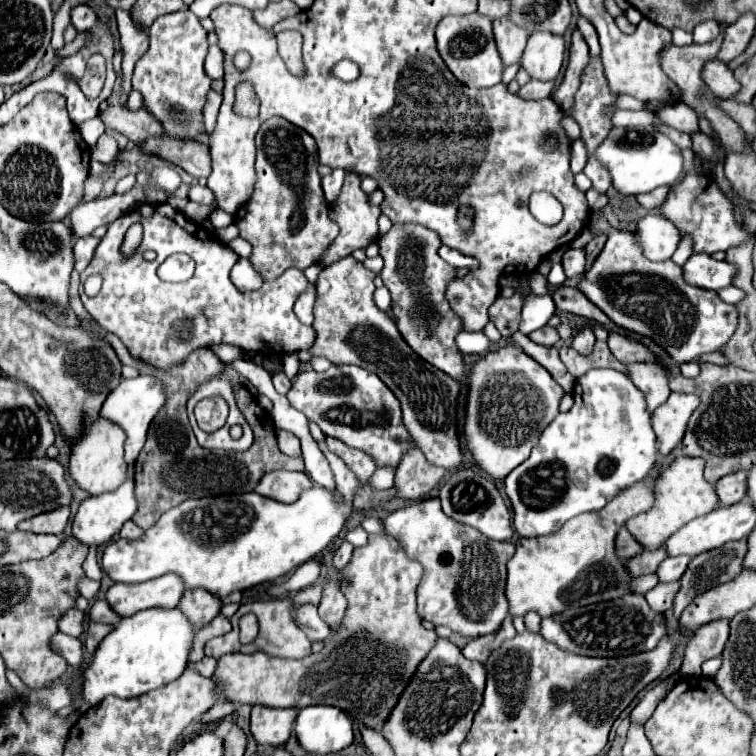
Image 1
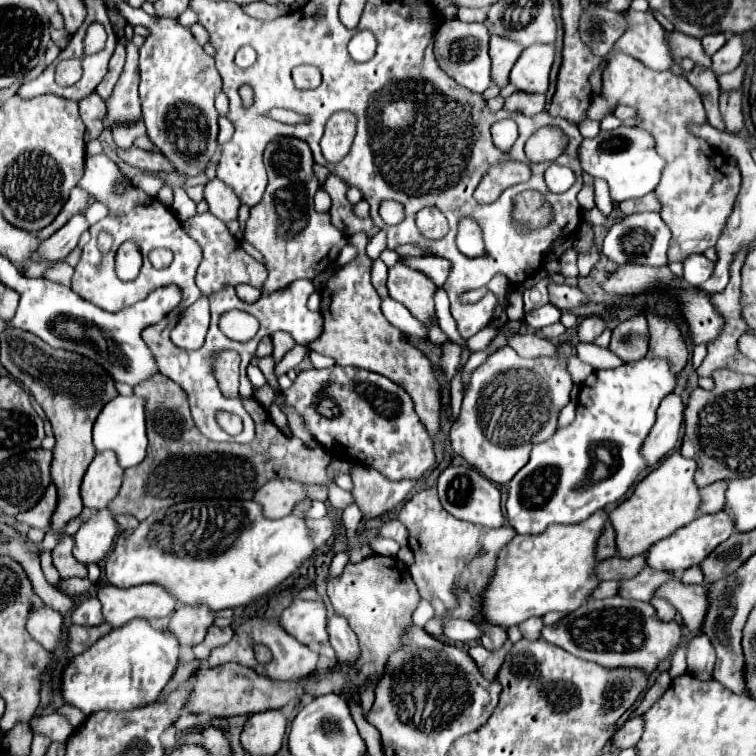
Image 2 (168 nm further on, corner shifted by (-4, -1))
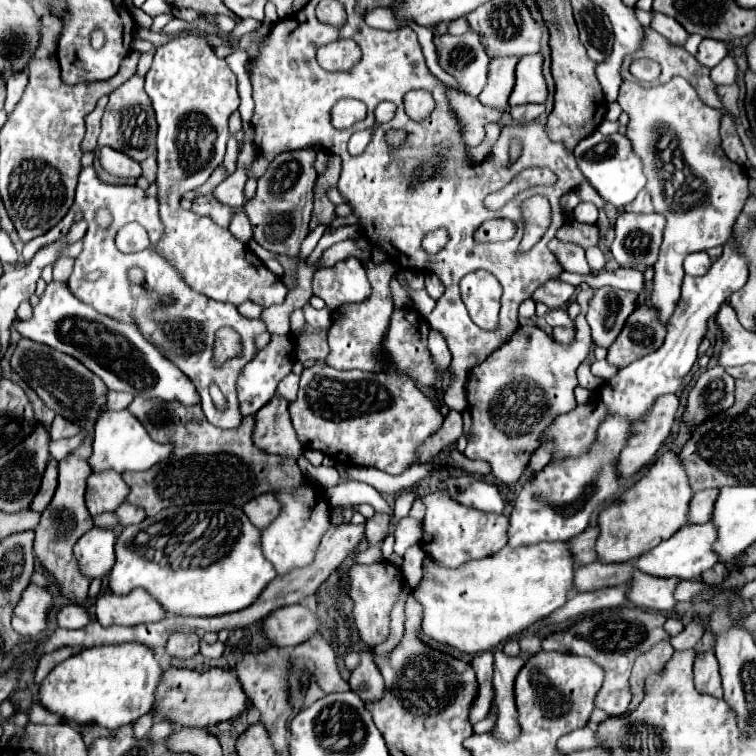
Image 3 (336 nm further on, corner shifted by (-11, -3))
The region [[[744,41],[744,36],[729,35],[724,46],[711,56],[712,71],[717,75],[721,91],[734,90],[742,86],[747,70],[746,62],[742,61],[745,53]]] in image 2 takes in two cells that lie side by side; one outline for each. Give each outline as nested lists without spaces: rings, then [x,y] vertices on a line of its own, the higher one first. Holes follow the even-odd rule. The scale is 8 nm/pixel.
[[[729,35],[724,46],[711,56],[712,71],[715,71],[716,75],[732,72],[741,64],[742,56],[745,53],[744,41],[744,36]]]
[[[741,61],[741,64],[732,72],[717,75],[718,85],[721,91],[729,91],[741,88],[744,74],[746,74],[746,62]]]

